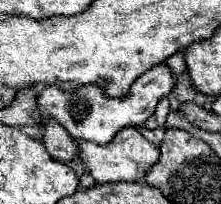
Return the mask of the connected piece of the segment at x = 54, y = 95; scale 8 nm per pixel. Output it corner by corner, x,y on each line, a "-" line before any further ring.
160,63
154,69
150,69
148,73
144,73
136,83
132,83
128,95
118,97
118,99
104,97
102,91
94,85
80,87
76,93
62,93
58,87
44,87
40,91
40,95
36,97
36,105
38,105
38,113
40,113
36,127
42,127
50,119
56,119
70,133
72,139
84,139
84,141
106,145
114,139
114,135
122,127
144,125
146,119
154,113
156,103
162,97
166,97
172,91
172,87
174,87
174,79
172,79
170,69
164,63

